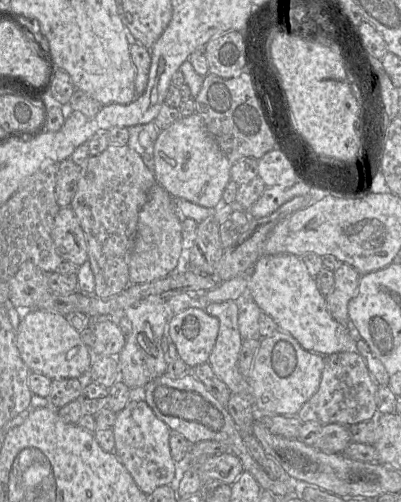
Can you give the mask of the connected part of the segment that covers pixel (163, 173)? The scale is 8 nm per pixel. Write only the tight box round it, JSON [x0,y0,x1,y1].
[154,112,231,208]

